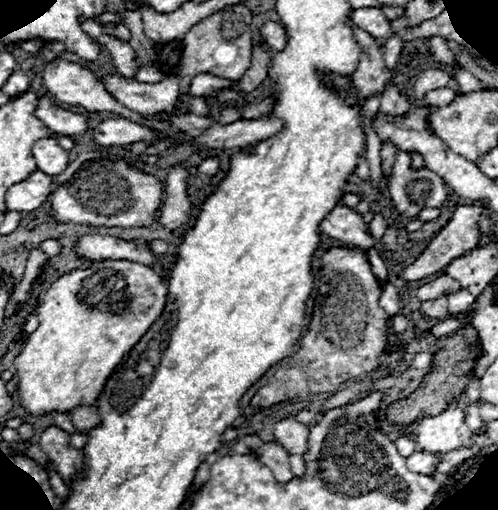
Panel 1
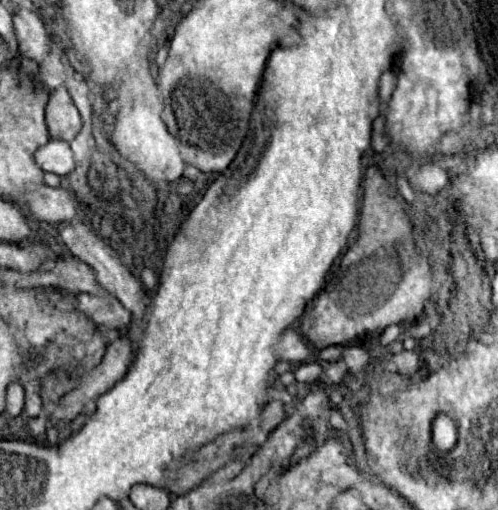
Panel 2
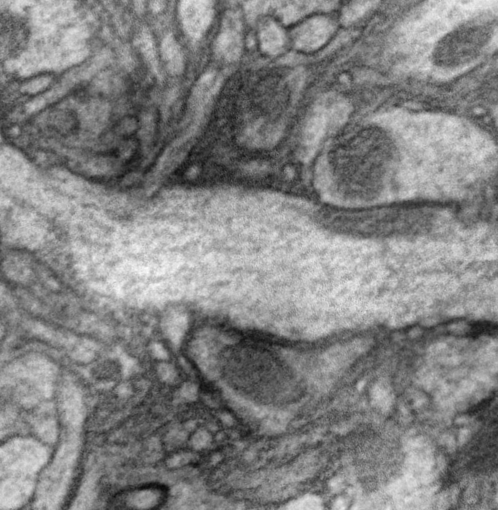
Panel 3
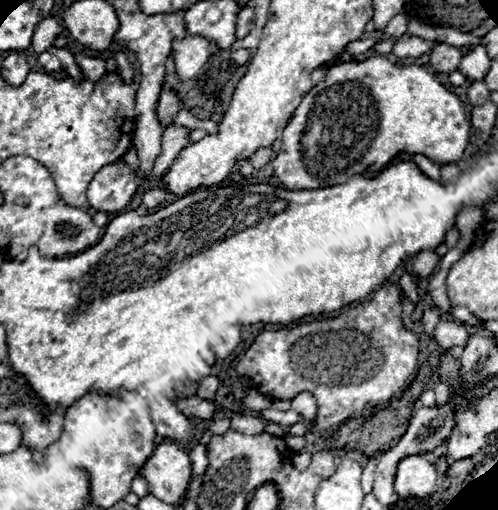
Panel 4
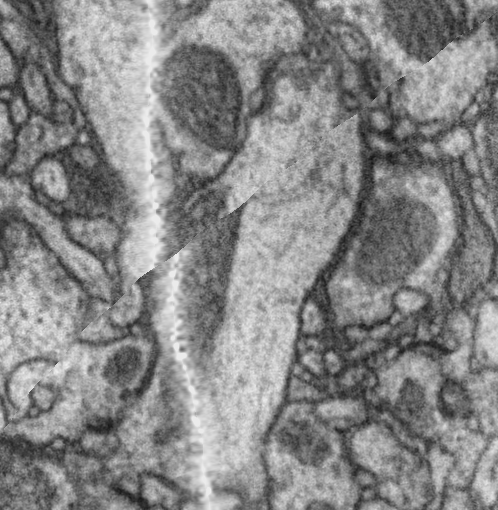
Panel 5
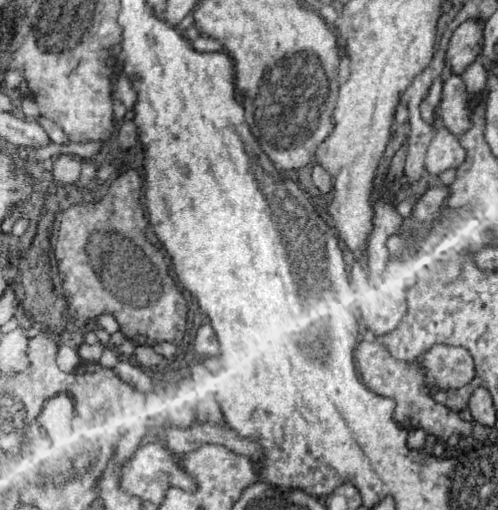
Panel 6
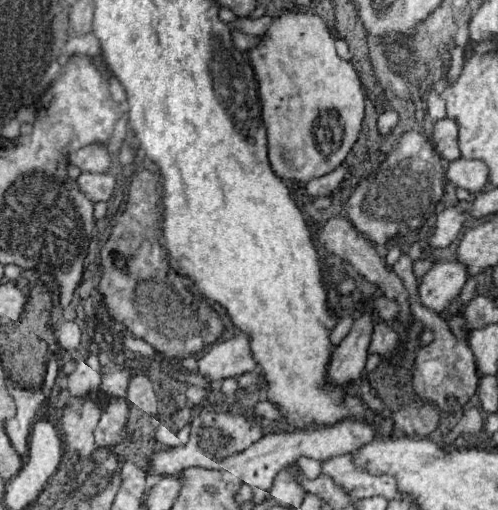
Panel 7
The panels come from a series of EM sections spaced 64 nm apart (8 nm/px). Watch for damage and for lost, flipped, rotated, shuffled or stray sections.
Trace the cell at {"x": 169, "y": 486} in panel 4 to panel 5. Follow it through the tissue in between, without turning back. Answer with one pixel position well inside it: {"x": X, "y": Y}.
{"x": 375, "y": 448}

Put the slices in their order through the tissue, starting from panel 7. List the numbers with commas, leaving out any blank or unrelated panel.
7, 1, 3, 2, 6, 4, 5

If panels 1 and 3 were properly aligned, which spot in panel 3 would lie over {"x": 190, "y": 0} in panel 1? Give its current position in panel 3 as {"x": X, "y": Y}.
{"x": 61, "y": 73}

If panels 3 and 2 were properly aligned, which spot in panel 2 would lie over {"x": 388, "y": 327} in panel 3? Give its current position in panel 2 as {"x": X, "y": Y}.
{"x": 365, "y": 149}

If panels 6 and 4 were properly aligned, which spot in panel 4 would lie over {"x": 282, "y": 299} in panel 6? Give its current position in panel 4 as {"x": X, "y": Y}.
{"x": 189, "y": 270}

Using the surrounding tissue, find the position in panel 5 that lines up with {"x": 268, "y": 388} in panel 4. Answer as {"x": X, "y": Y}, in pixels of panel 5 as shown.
{"x": 371, "y": 318}

